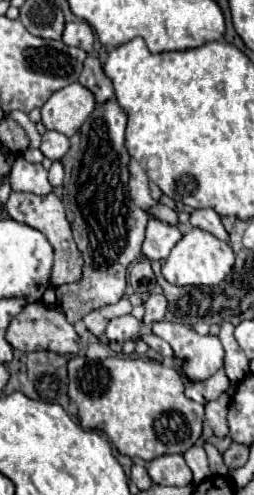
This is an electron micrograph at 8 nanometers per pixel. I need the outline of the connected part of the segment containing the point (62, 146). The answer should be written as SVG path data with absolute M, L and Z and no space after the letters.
M45 132L43 144L39 146L39 150L49 160L61 160L69 150L69 138L61 132Z

